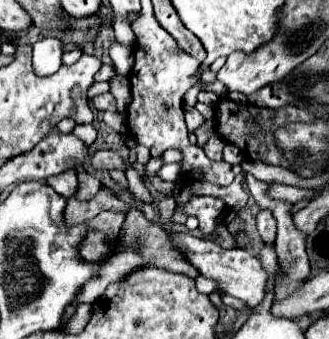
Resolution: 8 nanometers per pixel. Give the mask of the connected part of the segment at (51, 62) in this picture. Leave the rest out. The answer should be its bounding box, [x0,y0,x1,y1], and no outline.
[33,39,63,77]

